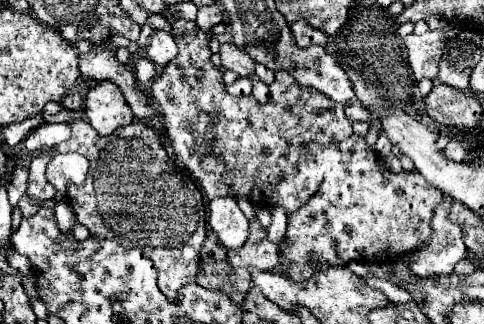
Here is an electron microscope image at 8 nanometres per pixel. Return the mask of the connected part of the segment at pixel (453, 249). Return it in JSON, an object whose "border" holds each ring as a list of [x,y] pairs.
{"border":[[[442,196],[440,204],[434,208],[434,218],[430,222],[432,226],[432,240],[426,242],[420,250],[414,254],[408,254],[402,258],[402,262],[416,272],[420,278],[432,278],[432,276],[444,276],[450,274],[462,258],[466,258],[466,246],[464,246],[464,228],[460,224],[452,224],[448,220],[448,208],[452,208],[454,200],[450,196]]]}

